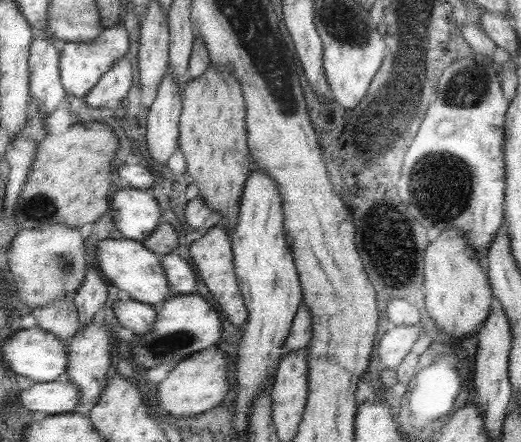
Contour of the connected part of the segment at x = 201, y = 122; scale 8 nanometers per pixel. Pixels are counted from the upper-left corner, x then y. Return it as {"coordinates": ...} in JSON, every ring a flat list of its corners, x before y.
{"coordinates":[[195,36,192,42,192,49,187,65,188,82,180,93,181,108,178,118,178,138,177,145,181,149,183,160,185,161,185,174,189,178,191,185,195,185,198,195,203,198,203,203,215,213,219,213,221,219,225,219,228,224,227,233,236,225,237,208,242,193,245,180,251,171,251,155,246,146,246,130,244,123,244,102,241,96,241,89,230,75,228,70,218,72,210,66,207,51,198,36]]}

